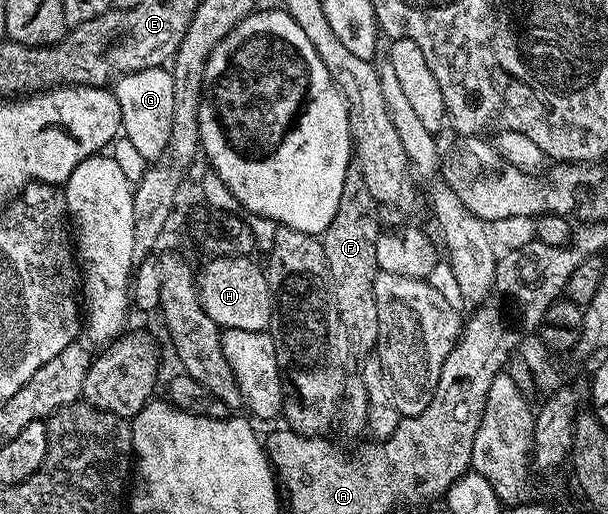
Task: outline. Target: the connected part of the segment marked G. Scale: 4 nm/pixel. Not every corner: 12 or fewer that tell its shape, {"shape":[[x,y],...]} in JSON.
{"shape":[[168,67],[118,76],[124,139],[147,162],[171,137]]}

